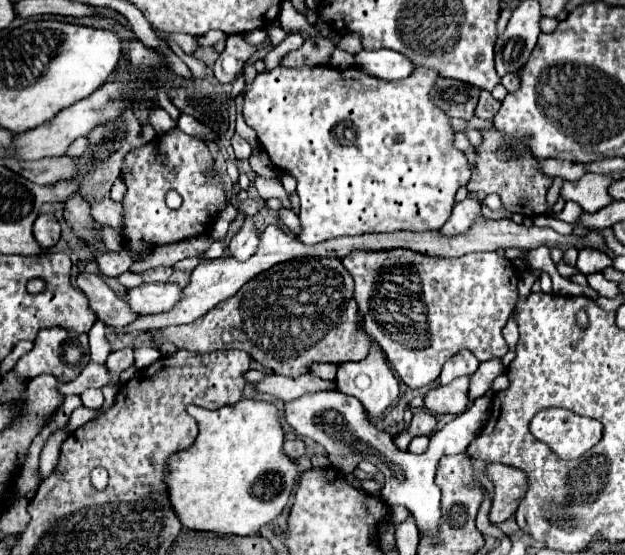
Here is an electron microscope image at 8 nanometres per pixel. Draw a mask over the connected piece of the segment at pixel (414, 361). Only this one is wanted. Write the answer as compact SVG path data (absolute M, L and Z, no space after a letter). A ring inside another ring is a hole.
M411 250L351 252L343 266L355 280L355 300L363 314L365 332L383 348L391 368L409 388L423 388L435 382L441 366L461 350L469 350L477 360L487 362L507 354L509 346L501 334L517 300L517 272L513 264L497 252L475 252L459 258L423 256Z

